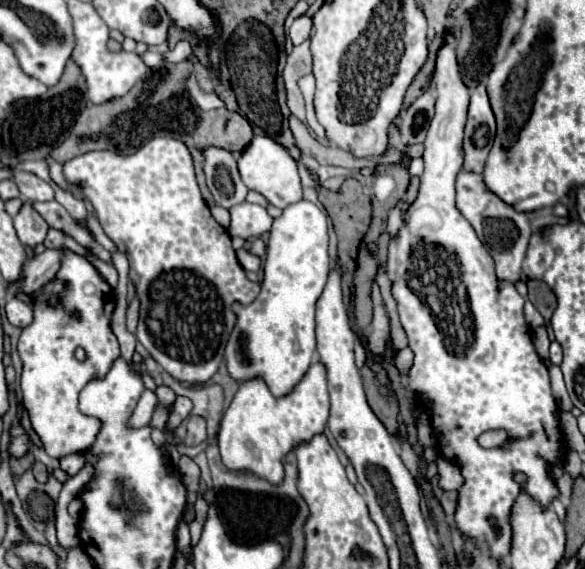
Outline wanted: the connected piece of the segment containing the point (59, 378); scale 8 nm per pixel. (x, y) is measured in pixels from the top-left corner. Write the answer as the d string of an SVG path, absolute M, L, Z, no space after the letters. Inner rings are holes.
M60 247L60 251L62 251L60 269L54 281L44 285L44 297L60 297L60 309L52 309L52 307L34 309L34 321L22 329L22 335L18 339L18 353L24 363L24 371L22 371L24 405L30 413L32 429L42 439L44 451L56 459L62 459L72 453L86 453L96 441L102 429L102 421L96 417L84 415L78 409L78 393L84 389L84 385L88 385L88 381L104 379L106 373L112 369L112 363L120 357L120 345L110 325L112 313L116 307L112 287L102 279L102 275L96 271L96 267L88 261L86 255L78 255L66 247ZM76 347L82 347L86 351L84 363L76 361L74 357Z

